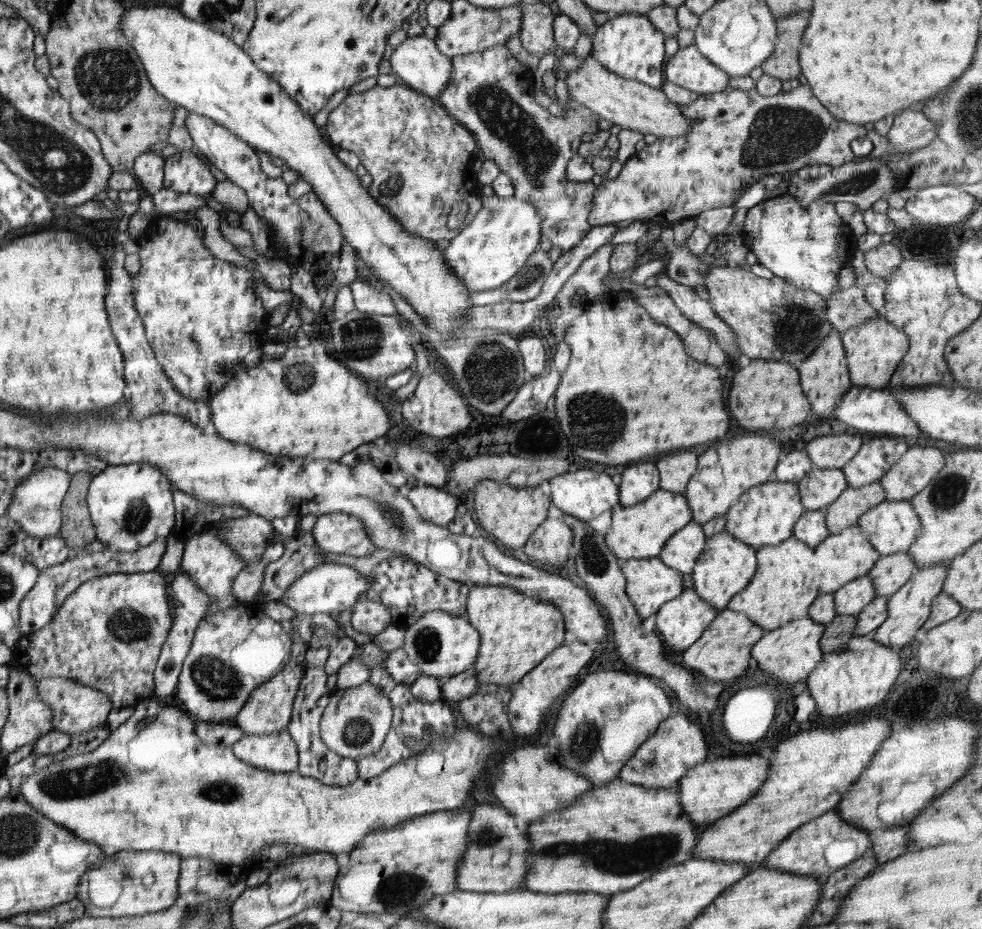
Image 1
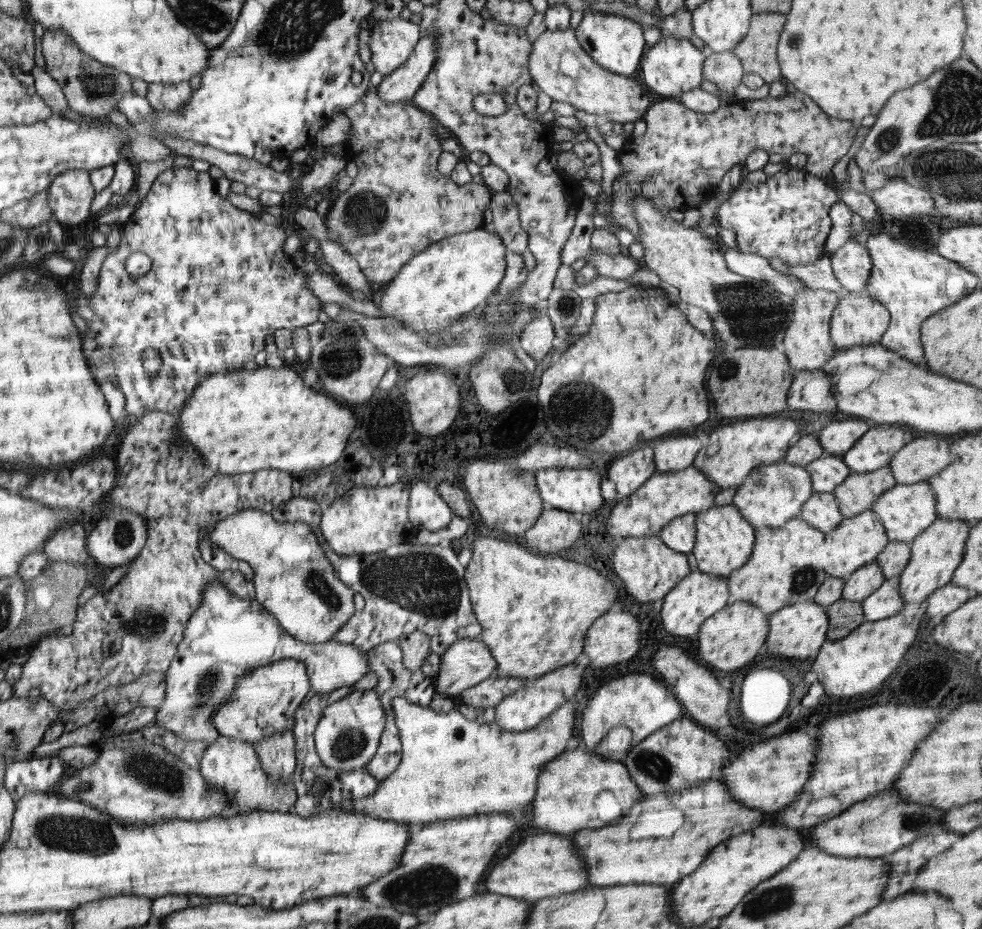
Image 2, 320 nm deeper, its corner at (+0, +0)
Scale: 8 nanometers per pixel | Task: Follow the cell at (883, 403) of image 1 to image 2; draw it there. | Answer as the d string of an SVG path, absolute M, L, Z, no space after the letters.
M822 369L797 372L787 394L786 402L790 410L812 411L816 414L838 411L829 374Z

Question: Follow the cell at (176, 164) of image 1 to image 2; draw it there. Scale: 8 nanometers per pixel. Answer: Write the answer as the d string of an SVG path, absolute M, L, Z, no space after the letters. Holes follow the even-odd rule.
M181 167L175 170L170 168L159 174L148 194L144 195L140 208L122 225L120 244L116 251L109 253L105 258L97 278L96 290L88 296L80 288L80 282L78 284L80 277L77 276L74 279L74 286L72 286L74 301L71 304L71 315L78 316L80 320L86 322L87 332L96 342L95 350L87 356L89 369L96 382L102 384L108 380L108 382L112 382L121 388L125 398L128 421L133 422L133 420L142 419L152 411L170 415L180 414L182 408L186 406L185 402L192 396L196 385L199 385L203 378L210 377L211 374L240 371L246 362L254 360L254 356L264 350L266 336L273 334L275 330L288 328L294 332L299 328L305 328L308 324L314 324L318 320L322 303L308 288L310 271L304 268L296 268L294 264L288 264L290 258L282 252L282 244L286 240L285 230L276 228L276 225L264 224L260 218L252 216L247 211L238 210L230 201L220 198L220 194L216 190L216 182L208 176L209 172L210 170L196 172L196 169L192 167ZM135 251L143 252L152 261L151 269L140 278L131 278L124 269L125 260Z

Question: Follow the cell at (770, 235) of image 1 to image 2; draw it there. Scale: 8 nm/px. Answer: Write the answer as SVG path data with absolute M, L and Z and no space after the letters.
M782 167L779 172L767 176L765 182L754 185L745 177L729 194L717 210L719 227L735 230L738 244L745 252L756 253L764 258L780 258L788 266L812 264L825 251L825 240L832 230L829 212L838 203L838 194L826 184L825 178L819 178L804 169Z

